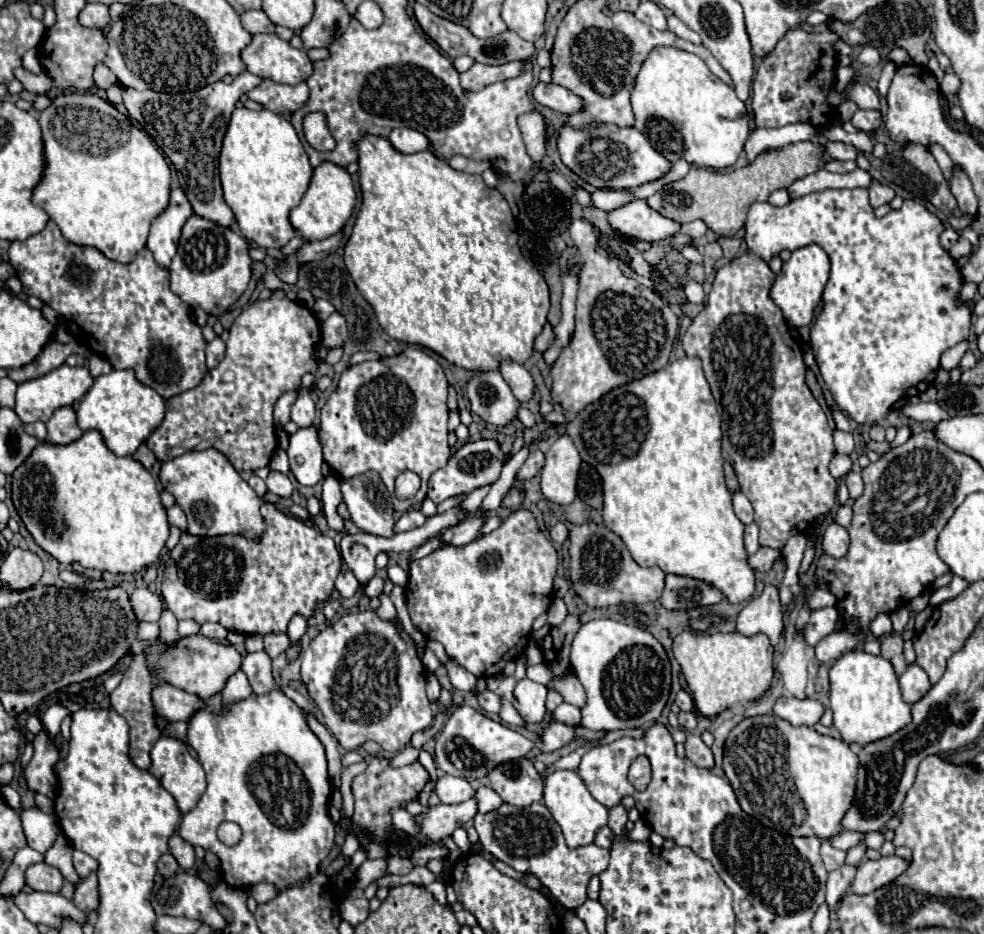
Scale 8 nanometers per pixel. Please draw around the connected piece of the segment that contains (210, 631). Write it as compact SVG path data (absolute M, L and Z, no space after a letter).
M204 623L202 629L200 629L200 635L210 637L210 639L220 639L220 641L224 641L226 635L228 635L228 631L226 631L222 625L218 625L218 623Z

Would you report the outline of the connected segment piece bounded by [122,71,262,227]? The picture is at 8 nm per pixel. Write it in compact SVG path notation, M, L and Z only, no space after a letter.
M244 71L230 85L226 85L224 81L216 81L198 91L178 93L178 95L156 93L150 89L148 91L122 89L128 117L136 119L142 125L142 129L148 135L152 135L158 147L162 147L166 157L172 161L178 173L180 187L184 189L188 201L192 203L194 213L220 227L230 227L234 223L234 215L222 197L222 187L218 177L218 155L220 155L222 139L228 129L228 121L236 101L240 99L242 93L248 93L250 89L260 85L260 81L262 79L258 79L256 75Z

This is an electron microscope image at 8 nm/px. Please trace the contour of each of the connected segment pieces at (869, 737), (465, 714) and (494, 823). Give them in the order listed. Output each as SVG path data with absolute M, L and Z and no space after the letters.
M858 649L840 655L830 667L830 709L834 713L832 725L846 743L866 745L910 723L910 705L902 701L892 663Z
M460 705L452 709L452 713L446 719L444 729L436 737L434 761L448 775L466 777L466 779L482 779L498 763L524 757L532 749L532 745L534 743L526 739L524 735L520 735L518 731L488 719L486 715L482 715L480 711L468 705Z
M502 803L496 811L484 815L476 813L474 827L480 835L480 843L492 855L520 873L534 873L566 909L576 909L586 901L590 879L602 873L610 861L610 851L596 847L594 843L570 849L564 841L562 829L544 803L532 803L530 807Z

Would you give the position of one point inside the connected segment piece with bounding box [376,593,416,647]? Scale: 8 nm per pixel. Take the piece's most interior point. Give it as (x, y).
(387, 611)

